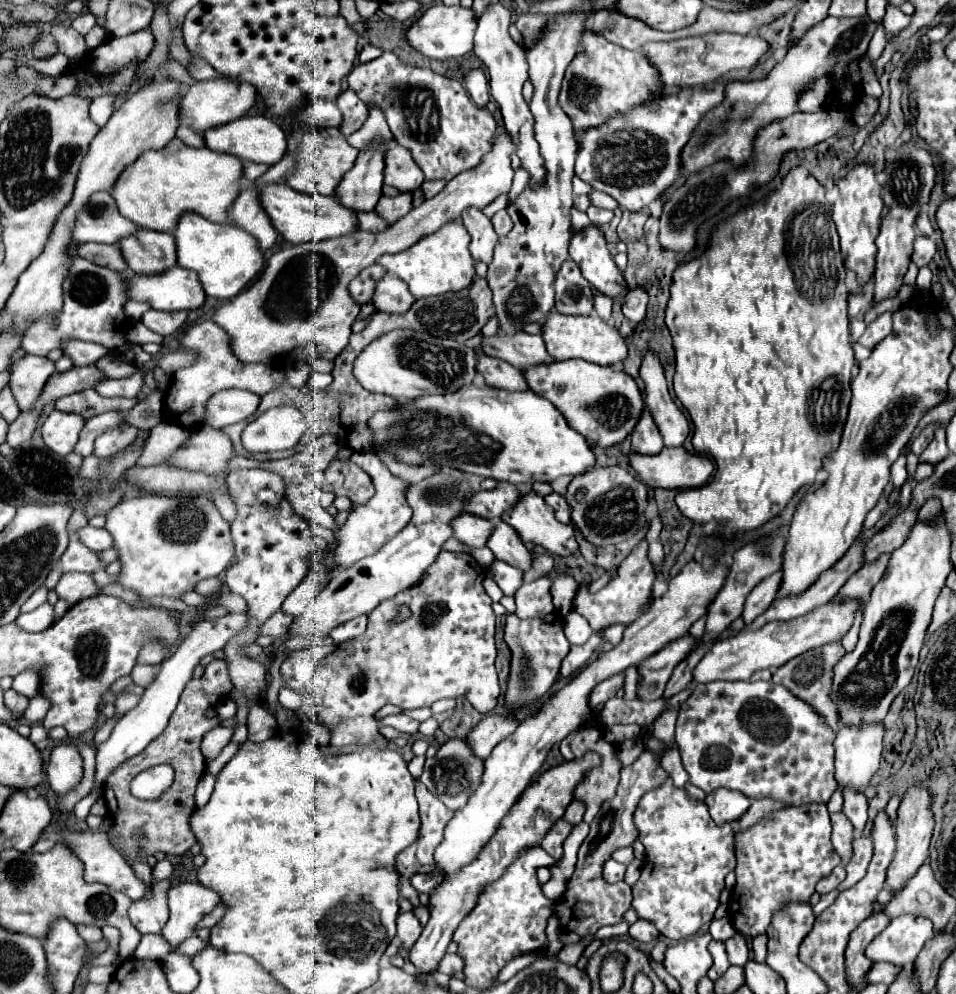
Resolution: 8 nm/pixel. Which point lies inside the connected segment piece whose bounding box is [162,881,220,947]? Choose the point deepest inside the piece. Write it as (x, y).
(189, 901)

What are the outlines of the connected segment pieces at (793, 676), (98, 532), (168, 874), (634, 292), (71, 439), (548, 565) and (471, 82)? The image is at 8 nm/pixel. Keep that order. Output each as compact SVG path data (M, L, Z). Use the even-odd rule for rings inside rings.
M840 641L836 643L826 643L824 647L814 647L812 651L804 651L804 655L796 655L796 659L790 659L788 663L784 663L784 667L778 667L776 673L772 675L774 683L784 685L792 695L796 695L798 699L806 701L808 705L812 705L816 709L818 715L822 715L824 723L828 727L832 727L832 731L838 731L838 723L840 723L840 715L836 711L836 703L832 701L830 693L832 693L832 679L834 679L834 667L836 663L844 657L844 647Z
M84 525L76 531L76 537L82 545L86 545L92 551L104 551L112 547L112 537L106 529L96 529L92 525Z
M168 859L164 861L158 861L156 867L152 869L152 879L154 881L162 881L162 879L172 879L172 873L174 873L174 867Z
M630 289L628 295L624 297L622 311L632 323L640 323L646 317L646 305L648 305L648 295L638 289Z
M52 411L42 425L42 437L52 451L58 455L68 455L74 449L82 427L84 419L78 413Z
M529 543L526 544L526 547L534 559L531 569L524 574L524 583L530 583L551 573L554 569L554 560L548 554L536 553L534 546Z
M472 69L466 73L466 91L470 93L470 99L478 105L478 107L486 107L490 101L490 89L488 89L488 81L486 75L480 69Z

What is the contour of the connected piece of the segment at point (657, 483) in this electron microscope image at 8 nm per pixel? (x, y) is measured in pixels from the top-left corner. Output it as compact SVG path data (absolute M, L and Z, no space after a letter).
M676 447L676 449L662 449L660 455L628 455L630 465L634 467L634 471L638 473L640 481L646 483L648 487L656 489L674 489L674 491L686 491L686 489L696 489L708 483L712 471L714 471L714 463L710 457L706 455L692 455L688 453L684 447Z

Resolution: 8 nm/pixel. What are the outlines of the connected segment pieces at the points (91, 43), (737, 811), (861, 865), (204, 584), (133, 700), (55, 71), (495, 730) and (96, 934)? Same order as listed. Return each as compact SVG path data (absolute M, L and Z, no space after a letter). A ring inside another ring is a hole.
M94 25L94 27L92 27L92 31L86 35L88 49L96 49L104 39L106 39L106 31L104 31L100 25Z
M720 787L706 795L706 805L710 809L710 817L714 819L714 823L720 825L720 823L734 823L736 819L740 819L740 815L748 811L750 799L740 791Z
M858 835L854 841L852 841L852 857L846 865L846 879L840 883L840 891L844 889L850 889L852 885L856 885L864 875L866 875L866 869L868 869L868 863L872 859L872 839L870 837L864 837L864 835Z
M206 579L206 581L200 581L196 585L196 591L212 597L212 595L218 595L222 591L222 583L220 583L220 579Z
M122 693L122 695L116 699L116 717L122 717L126 711L130 711L132 707L136 707L138 701L140 701L140 695Z
M56 53L50 59L30 59L28 67L40 69L44 75L60 75L68 67L68 59L60 53Z
M502 715L486 717L466 735L466 745L478 759L486 759L502 739L516 731L516 727L518 727L516 721L510 721Z
M78 925L76 929L78 929L80 937L82 937L86 943L94 943L94 941L100 941L100 939L102 939L100 927L94 927L94 925Z

